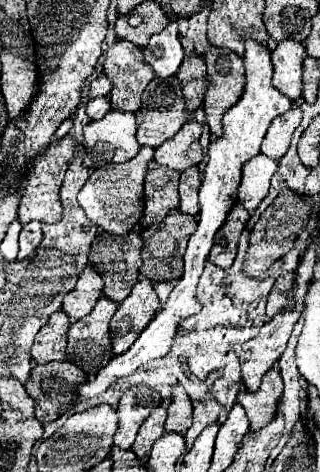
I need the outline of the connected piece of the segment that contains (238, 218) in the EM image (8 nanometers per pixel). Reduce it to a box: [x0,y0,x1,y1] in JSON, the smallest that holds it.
[208,205,250,269]

